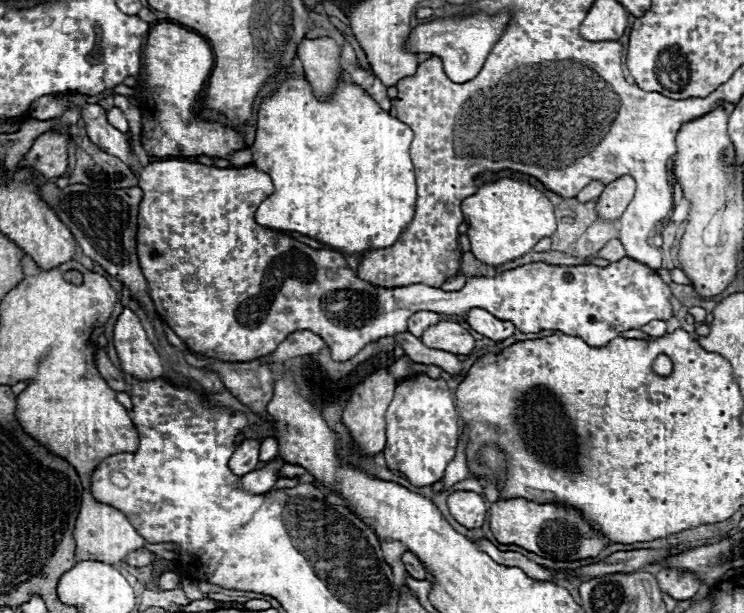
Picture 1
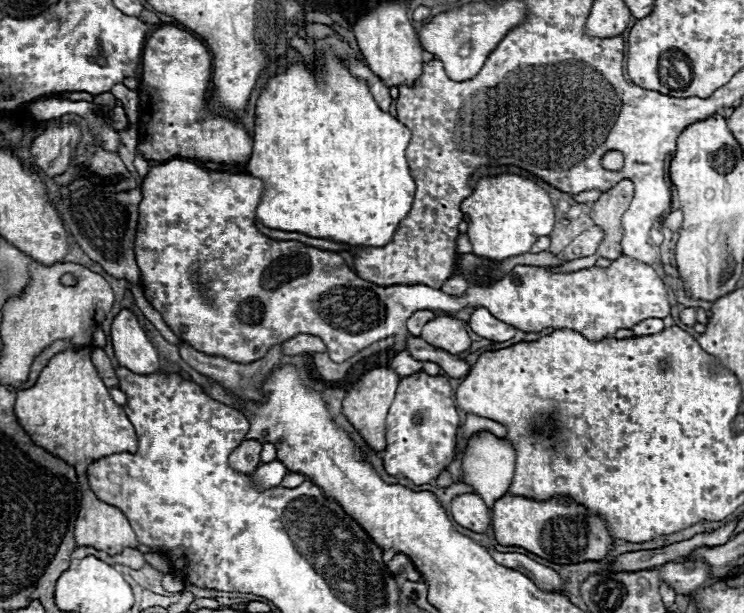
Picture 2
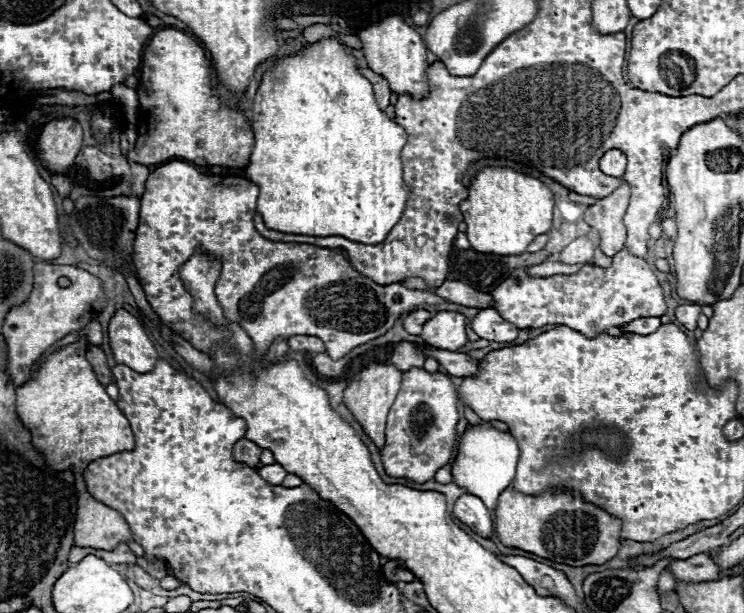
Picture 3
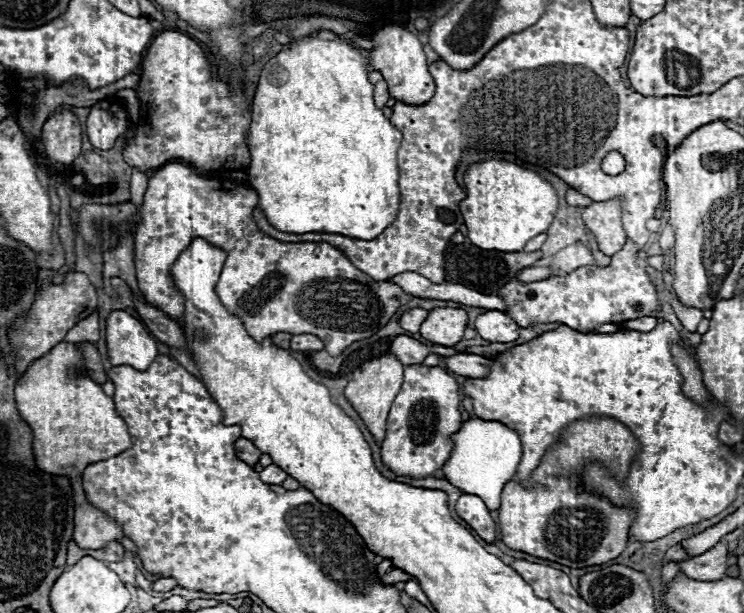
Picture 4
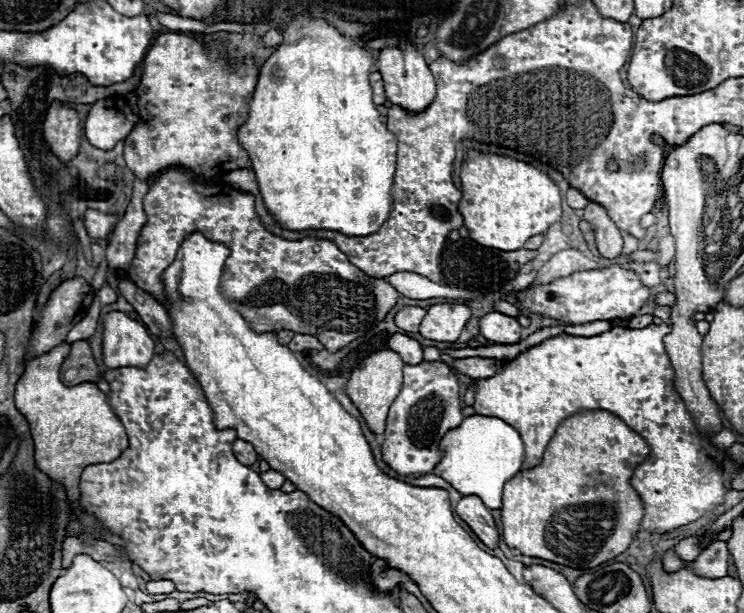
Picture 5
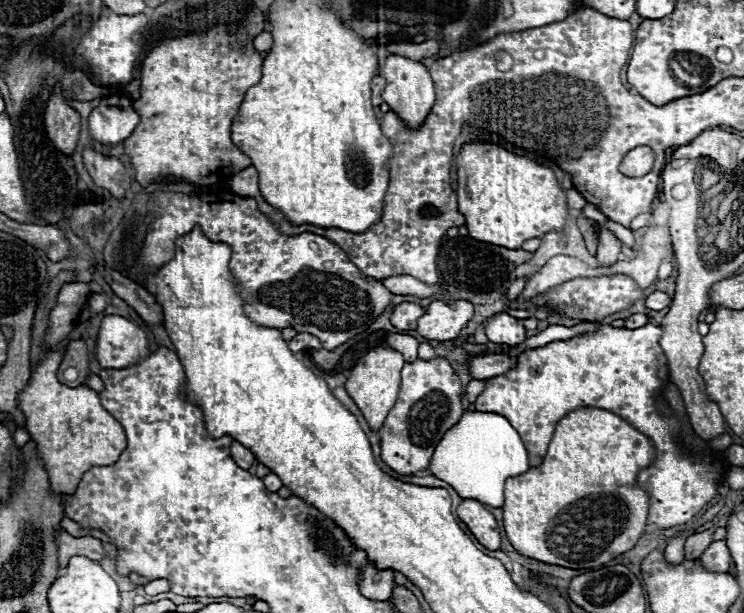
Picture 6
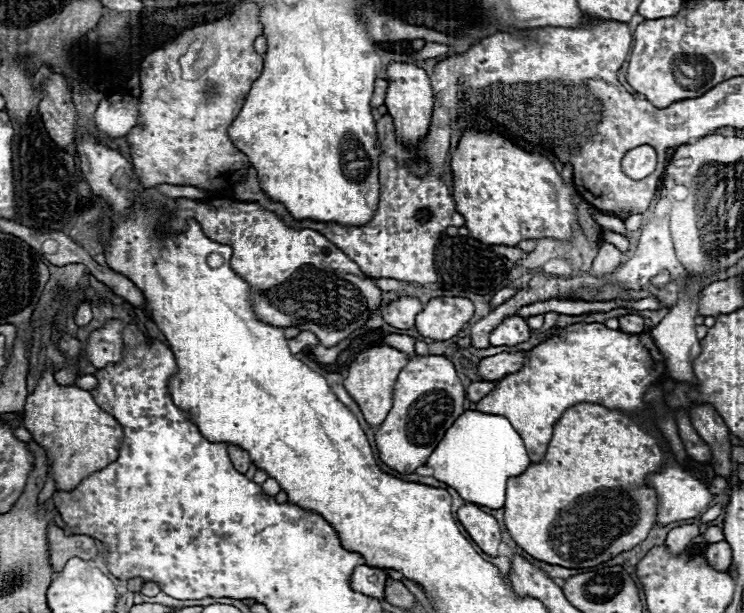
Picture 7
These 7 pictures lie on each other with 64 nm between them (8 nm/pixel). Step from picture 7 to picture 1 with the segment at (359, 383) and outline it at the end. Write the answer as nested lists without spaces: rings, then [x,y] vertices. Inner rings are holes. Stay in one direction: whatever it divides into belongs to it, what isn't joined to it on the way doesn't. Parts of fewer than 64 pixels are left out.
[[[376,370],[374,374],[370,374],[368,378],[364,378],[364,382],[360,382],[354,390],[352,396],[344,408],[342,420],[346,424],[346,428],[350,430],[354,442],[358,446],[362,446],[364,452],[360,454],[380,454],[386,446],[386,434],[384,434],[384,414],[392,402],[394,396],[394,388],[396,388],[398,380],[394,380],[394,376],[386,370]]]

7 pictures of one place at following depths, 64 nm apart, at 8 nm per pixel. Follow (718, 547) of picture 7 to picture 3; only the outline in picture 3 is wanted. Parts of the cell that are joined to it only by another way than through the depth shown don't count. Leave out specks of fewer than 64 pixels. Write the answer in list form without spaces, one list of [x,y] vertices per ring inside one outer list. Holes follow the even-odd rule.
[[[710,554],[690,556],[686,560],[670,562],[668,570],[676,576],[676,580],[684,582],[710,582],[720,578],[720,566]]]

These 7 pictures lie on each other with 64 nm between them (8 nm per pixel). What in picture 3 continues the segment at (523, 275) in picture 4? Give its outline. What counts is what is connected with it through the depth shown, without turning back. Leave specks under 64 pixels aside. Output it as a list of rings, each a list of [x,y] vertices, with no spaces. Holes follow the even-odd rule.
[[[542,262],[538,266],[530,266],[526,272],[532,276],[532,278],[546,278],[546,276],[554,276],[554,274],[572,274],[576,272],[578,268],[570,268],[570,266],[564,266],[560,262]]]

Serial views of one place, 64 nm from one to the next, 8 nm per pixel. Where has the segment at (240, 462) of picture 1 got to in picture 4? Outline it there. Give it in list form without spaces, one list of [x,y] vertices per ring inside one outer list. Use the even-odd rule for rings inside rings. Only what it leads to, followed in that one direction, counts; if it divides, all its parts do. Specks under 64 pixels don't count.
[[[238,438],[238,440],[236,440],[236,456],[238,456],[242,462],[254,466],[254,464],[258,462],[258,458],[260,458],[260,450],[258,450],[250,440]]]

